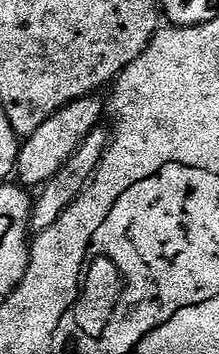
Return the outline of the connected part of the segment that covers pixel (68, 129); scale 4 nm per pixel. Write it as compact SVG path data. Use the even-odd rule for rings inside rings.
M95 95L86 96L59 108L32 136L23 141L16 160L16 176L23 187L43 187L70 160L74 151L85 141L86 135L99 127L100 118L106 112L105 101L100 98Z

